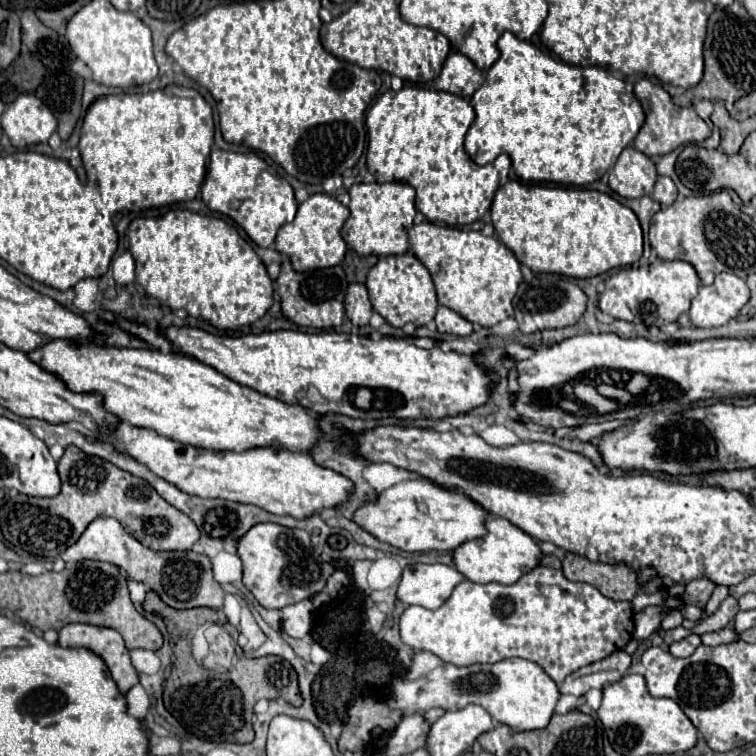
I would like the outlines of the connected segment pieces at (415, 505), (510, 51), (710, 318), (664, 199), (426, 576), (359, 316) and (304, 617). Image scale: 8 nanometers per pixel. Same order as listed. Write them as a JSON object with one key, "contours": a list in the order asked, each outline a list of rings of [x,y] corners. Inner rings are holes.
{"contours":[[[[422,478],[394,484],[376,494],[374,500],[360,506],[352,516],[352,520],[376,540],[404,552],[452,552],[462,542],[484,536],[486,518],[488,512],[466,498],[460,490],[446,490]]],[[[504,32],[498,40],[500,58],[486,74],[486,82],[474,92],[470,104],[476,120],[466,132],[464,148],[468,156],[484,166],[498,154],[508,154],[516,174],[526,182],[556,182],[586,186],[608,172],[620,152],[632,144],[644,124],[644,110],[638,98],[626,90],[624,80],[600,66],[574,66],[558,62],[526,40],[518,40],[512,32]]],[[[718,274],[714,284],[702,286],[688,312],[694,326],[712,328],[736,318],[740,308],[748,302],[750,290],[746,282],[734,274]]],[[[658,176],[654,192],[652,192],[652,198],[656,202],[660,202],[662,206],[670,206],[676,200],[676,196],[678,196],[678,190],[676,190],[676,184],[672,182],[672,178]]],[[[410,564],[404,568],[398,586],[398,600],[404,604],[418,604],[430,610],[440,608],[454,588],[464,580],[454,566],[446,564]]],[[[350,284],[348,292],[346,292],[346,316],[358,324],[358,326],[366,326],[370,316],[372,316],[372,304],[368,300],[368,290],[366,284]]],[[[312,600],[286,606],[282,610],[282,630],[292,638],[304,638],[312,626]]]]}

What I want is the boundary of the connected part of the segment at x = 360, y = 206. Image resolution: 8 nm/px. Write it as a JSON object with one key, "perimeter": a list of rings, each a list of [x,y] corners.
{"perimeter":[[[388,182],[388,184],[354,184],[350,190],[350,218],[342,226],[344,242],[354,248],[360,256],[370,254],[404,254],[408,250],[408,228],[414,222],[416,206],[414,196],[416,190],[404,182]]]}

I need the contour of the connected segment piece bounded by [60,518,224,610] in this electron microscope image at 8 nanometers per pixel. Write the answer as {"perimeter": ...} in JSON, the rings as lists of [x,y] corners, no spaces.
{"perimeter":[[[96,518],[84,530],[84,534],[80,536],[80,540],[76,544],[72,544],[68,550],[64,550],[60,556],[62,556],[62,560],[66,563],[80,563],[86,560],[86,558],[90,558],[90,560],[104,560],[104,562],[116,564],[132,580],[148,584],[172,608],[196,608],[196,606],[208,606],[208,608],[214,608],[214,610],[222,608],[224,590],[222,590],[222,586],[212,576],[212,564],[210,564],[208,556],[196,554],[192,550],[186,550],[186,552],[156,552],[156,550],[150,550],[140,540],[136,540],[132,534],[128,534],[126,528],[118,520],[114,520],[114,518]]]}

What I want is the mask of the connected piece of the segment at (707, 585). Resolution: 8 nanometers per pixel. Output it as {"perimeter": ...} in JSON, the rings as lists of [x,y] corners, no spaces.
{"perimeter":[[[706,576],[692,580],[685,586],[685,603],[704,608],[708,602],[708,598],[712,596],[714,590],[714,582]]]}

